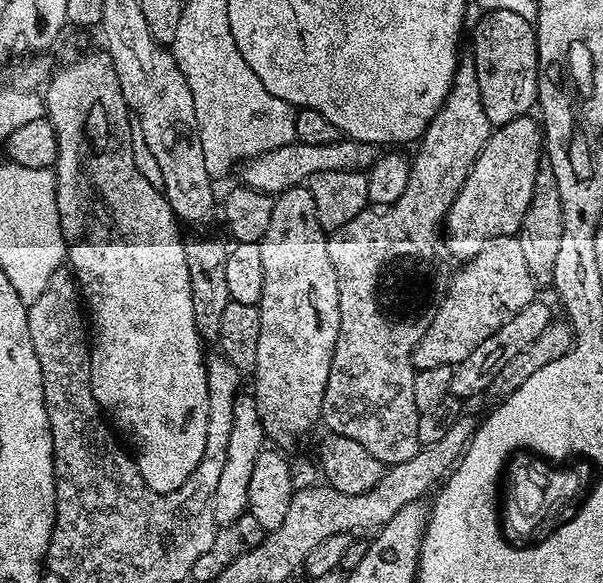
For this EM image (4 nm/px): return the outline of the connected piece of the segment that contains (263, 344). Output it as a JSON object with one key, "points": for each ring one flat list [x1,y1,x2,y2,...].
{"points":[[299,186,277,193,272,206,272,222,268,222,268,230,258,245,264,266,264,294,256,305,260,314,260,343,256,346,252,395,267,441,279,449,287,450,314,423,319,423,328,376,332,370,336,338,340,334,340,286,336,266,329,257,328,234,320,226,316,198,312,198,309,187]]}

